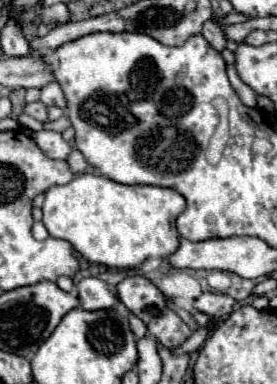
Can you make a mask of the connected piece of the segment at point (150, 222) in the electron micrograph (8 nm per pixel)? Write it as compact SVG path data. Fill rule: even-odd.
M84 173L66 185L52 185L42 205L50 237L68 241L86 261L110 269L134 269L148 257L166 257L178 249L176 217L186 207L180 193L152 185L122 185L108 177Z

